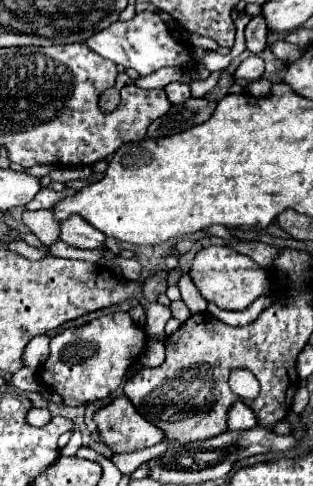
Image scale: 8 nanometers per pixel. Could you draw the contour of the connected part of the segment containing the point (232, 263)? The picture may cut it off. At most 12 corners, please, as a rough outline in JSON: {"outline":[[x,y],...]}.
{"outline":[[230,246],[202,248],[190,266],[200,294],[246,310],[268,272]]}

